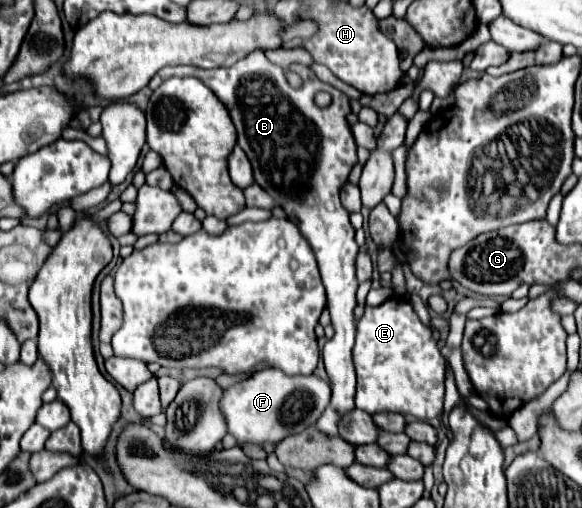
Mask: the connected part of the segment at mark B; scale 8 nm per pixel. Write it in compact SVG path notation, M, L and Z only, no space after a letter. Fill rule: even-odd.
M253 51L233 67L211 71L197 67L163 67L151 79L149 87L157 89L167 77L179 77L181 71L189 71L187 75L201 79L223 101L235 123L239 137L237 143L253 165L255 181L285 209L317 257L321 279L327 289L327 307L331 311L335 335L323 347L323 361L331 379L333 395L315 425L325 435L337 437L337 423L341 415L355 407L355 369L351 349L357 331L353 309L357 293L355 257L359 247L355 243L355 229L349 223L349 213L339 201L339 191L357 163L357 143L347 123L347 115L351 113L349 99L345 93L319 81L307 65L299 63L293 63L291 71L303 77L303 87L289 87L283 69L271 63L263 51ZM317 89L331 93L333 103L327 109L319 109L315 105L313 97Z

